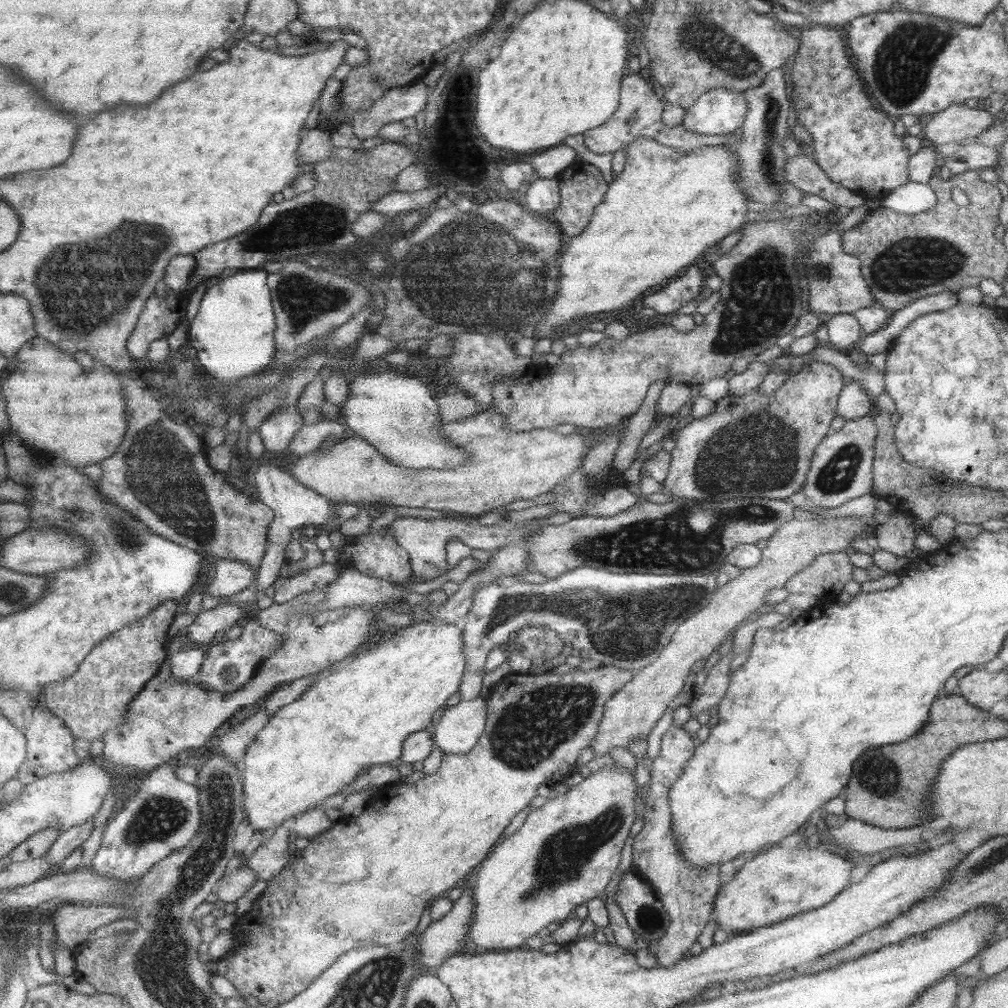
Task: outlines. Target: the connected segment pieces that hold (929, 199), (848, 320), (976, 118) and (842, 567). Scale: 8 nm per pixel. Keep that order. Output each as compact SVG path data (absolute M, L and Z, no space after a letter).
M908 182L892 189L882 197L884 208L890 208L900 214L912 215L927 212L936 205L937 196L929 184Z
M853 313L834 314L828 322L823 324L828 330L830 344L838 350L854 350L864 336L862 327Z
M952 103L948 108L934 113L930 120L922 121L922 136L925 143L934 146L960 142L980 136L994 121L995 116L984 109L969 108L964 103Z
M849 551L819 554L804 570L786 581L789 594L810 594L818 600L822 596L838 596L846 582L852 580L853 566Z

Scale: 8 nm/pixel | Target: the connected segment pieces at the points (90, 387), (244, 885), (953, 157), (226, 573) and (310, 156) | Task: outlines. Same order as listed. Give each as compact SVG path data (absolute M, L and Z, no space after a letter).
M40 337L26 341L13 358L17 364L2 384L2 394L8 404L6 411L9 416L9 429L13 433L16 432L27 445L50 451L73 467L84 468L114 456L126 434L128 419L126 419L126 397L122 393L122 381L120 375L112 371L112 367L96 359L92 368L86 370L84 374L84 367L78 364L73 355L62 351L56 343Z
M240 867L238 870L226 873L217 882L214 892L220 900L224 902L236 902L242 898L256 882L260 880L260 875L254 873L250 867Z
M980 143L966 144L953 152L941 162L948 167L953 175L964 171L983 170L994 167L1000 159L998 147L985 146Z
M217 559L214 580L207 592L212 596L232 596L254 584L257 574L248 563L236 559Z
M311 127L302 135L302 142L298 146L298 159L302 164L311 165L320 160L332 158L334 146L330 141L330 132L322 131L317 127Z

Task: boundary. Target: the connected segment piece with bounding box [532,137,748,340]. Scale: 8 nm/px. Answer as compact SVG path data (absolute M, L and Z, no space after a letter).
M636 137L632 143L628 144L624 148L626 154L626 163L624 169L615 174L614 180L609 184L606 195L601 204L598 204L593 210L594 213L590 218L588 227L576 237L572 237L565 242L565 247L560 252L560 260L558 271L560 272L560 280L557 283L558 295L554 297L552 305L550 305L550 313L546 313L544 319L536 326L532 338L538 339L554 339L555 332L564 326L564 324L570 324L574 320L580 320L580 318L586 318L586 316L592 316L592 314L598 314L599 312L610 312L610 310L618 310L619 308L625 308L636 296L640 296L644 290L652 288L652 286L658 286L666 283L668 280L672 280L683 272L690 265L695 263L695 260L710 247L713 247L718 243L718 240L723 240L727 236L734 232L739 232L744 224L746 224L746 204L748 200L738 184L738 178L736 178L736 152L735 148L729 145L714 145L704 146L704 148L698 148L686 156L678 154L674 148L670 148L665 144L660 144L656 140L648 137Z

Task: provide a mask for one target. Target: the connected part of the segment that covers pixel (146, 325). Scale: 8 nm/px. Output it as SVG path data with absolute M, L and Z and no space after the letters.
M152 295L144 309L140 311L136 327L127 339L126 349L134 359L147 358L148 346L159 339L166 338L176 328L179 320L167 308L166 298Z

